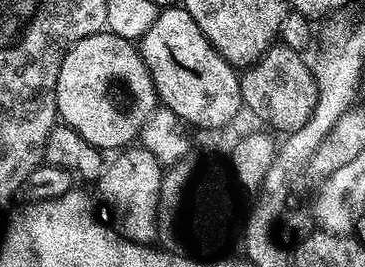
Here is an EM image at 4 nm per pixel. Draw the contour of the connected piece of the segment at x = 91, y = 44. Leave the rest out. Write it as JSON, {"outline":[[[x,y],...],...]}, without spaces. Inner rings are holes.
{"outline":[[[110,32],[74,42],[57,76],[56,108],[62,125],[76,130],[100,152],[132,145],[157,109],[155,85],[140,47],[132,39]]]}

